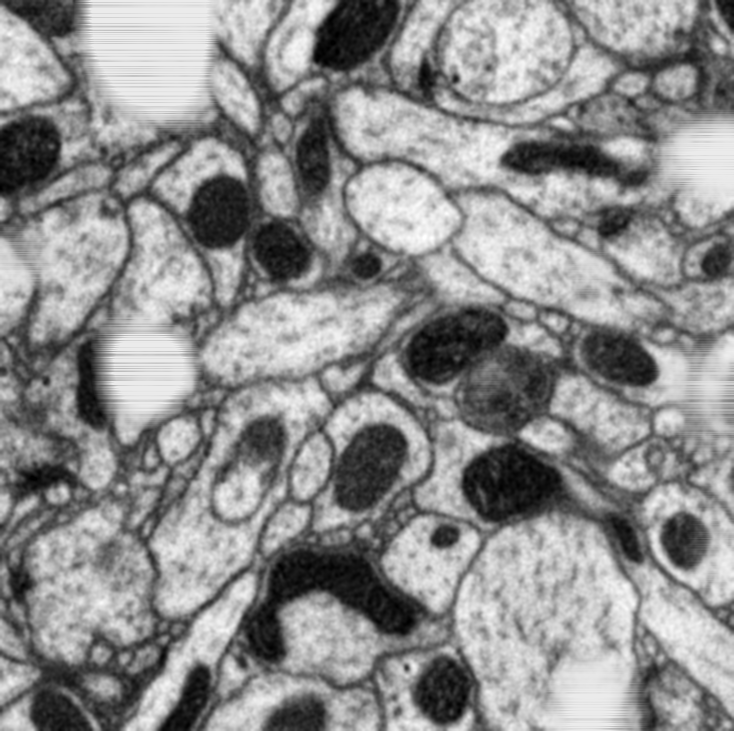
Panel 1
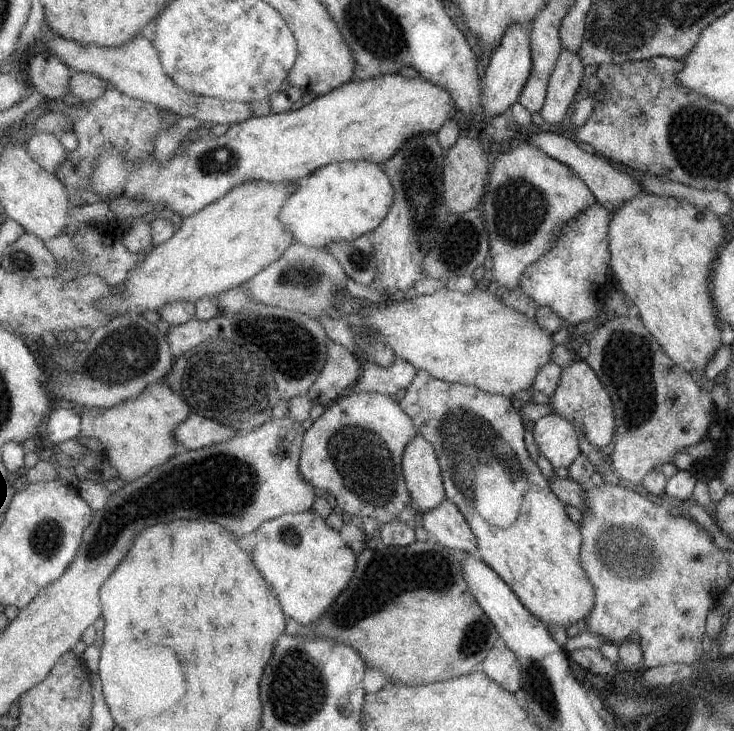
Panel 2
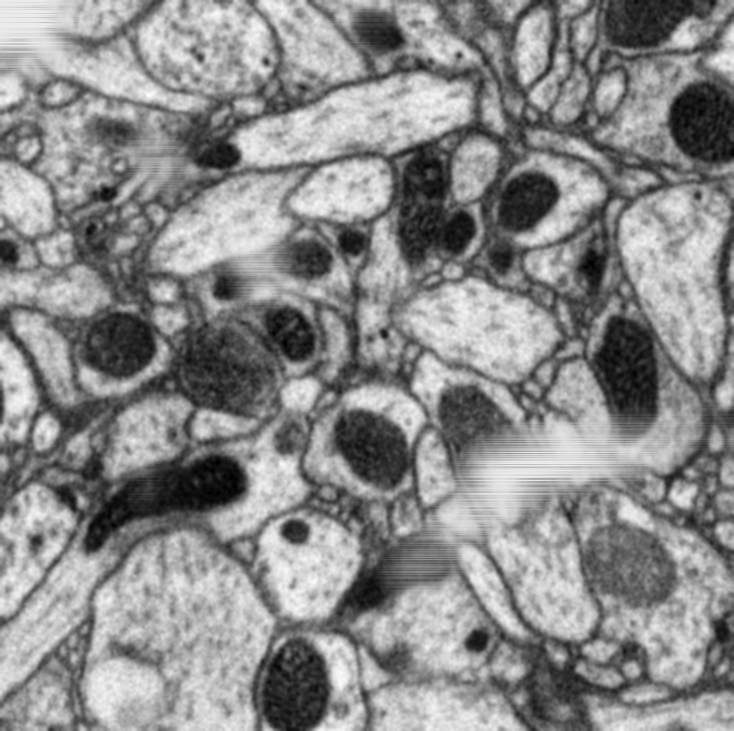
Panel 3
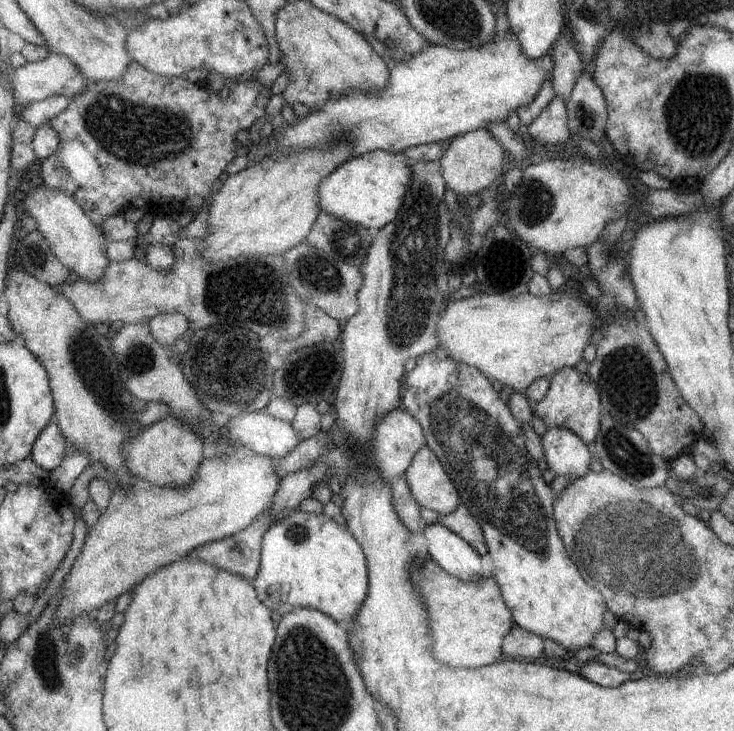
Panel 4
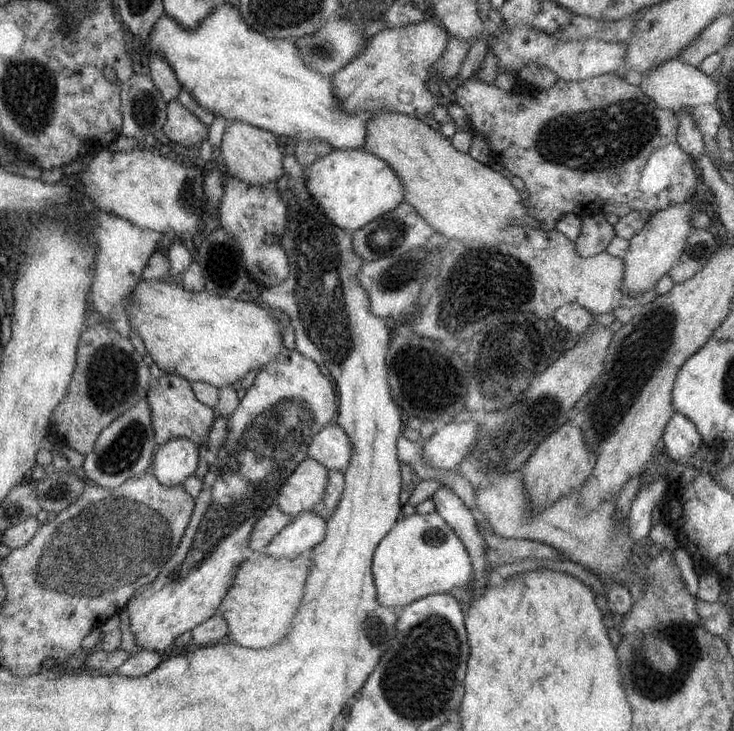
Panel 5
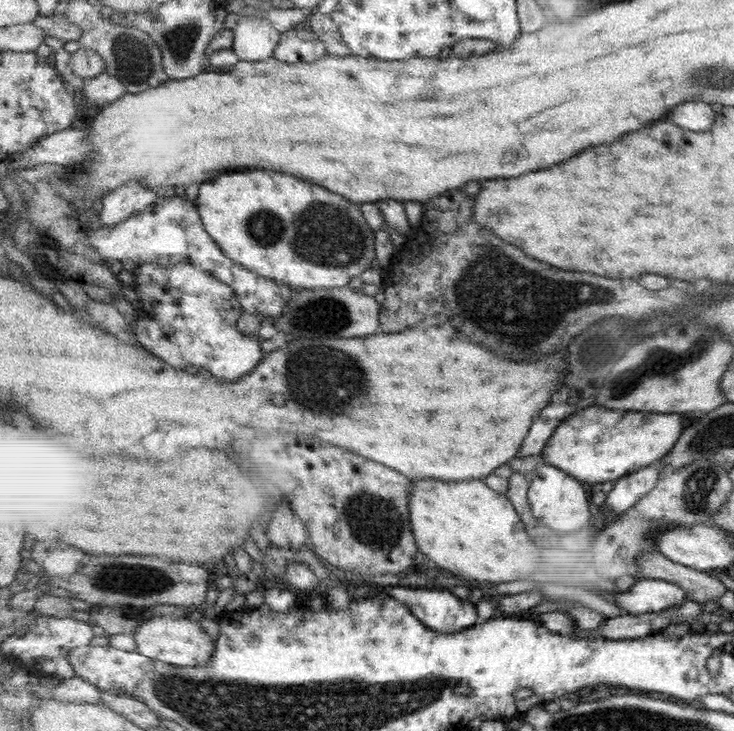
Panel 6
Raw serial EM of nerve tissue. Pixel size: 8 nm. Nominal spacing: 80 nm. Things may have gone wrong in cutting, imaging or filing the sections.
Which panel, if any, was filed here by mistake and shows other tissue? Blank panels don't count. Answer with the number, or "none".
6

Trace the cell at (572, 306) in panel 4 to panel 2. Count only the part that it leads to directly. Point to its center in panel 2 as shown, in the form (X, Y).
(471, 338)

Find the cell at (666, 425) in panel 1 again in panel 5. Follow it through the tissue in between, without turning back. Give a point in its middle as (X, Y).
(681, 440)

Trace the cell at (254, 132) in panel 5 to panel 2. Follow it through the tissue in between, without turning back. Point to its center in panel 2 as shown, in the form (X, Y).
(466, 167)

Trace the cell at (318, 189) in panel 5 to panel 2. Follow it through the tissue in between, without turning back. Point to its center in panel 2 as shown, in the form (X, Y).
(343, 201)

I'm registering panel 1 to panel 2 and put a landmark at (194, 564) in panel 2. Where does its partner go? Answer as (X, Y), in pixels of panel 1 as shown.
(539, 564)

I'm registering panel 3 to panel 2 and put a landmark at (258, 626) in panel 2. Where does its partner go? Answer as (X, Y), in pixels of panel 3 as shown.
(252, 630)

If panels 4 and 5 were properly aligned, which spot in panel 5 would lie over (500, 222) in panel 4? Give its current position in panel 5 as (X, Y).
(226, 221)

